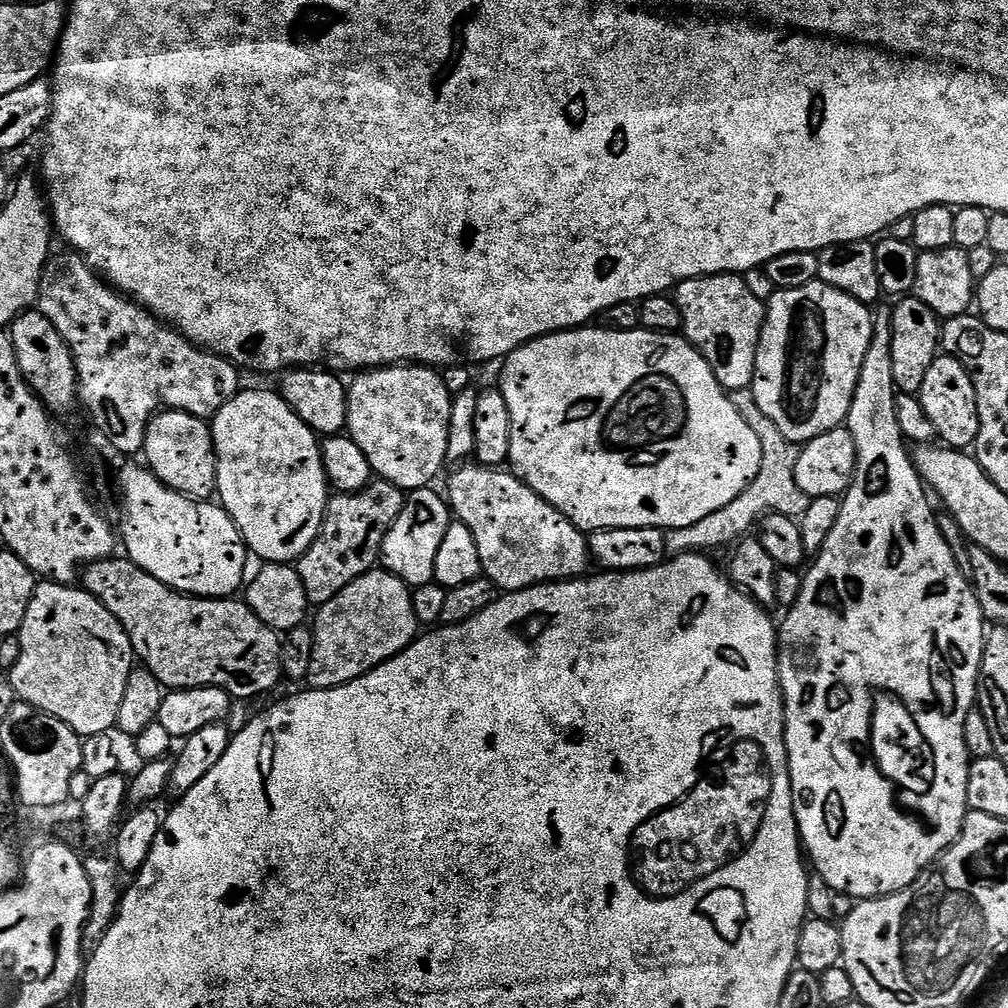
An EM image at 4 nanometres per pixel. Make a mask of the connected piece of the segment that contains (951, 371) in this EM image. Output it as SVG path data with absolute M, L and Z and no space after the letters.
M947 354L937 355L930 370L926 370L926 382L922 382L918 399L927 418L933 423L937 437L947 447L968 450L975 445L980 429L978 398L974 394L974 382L960 360Z

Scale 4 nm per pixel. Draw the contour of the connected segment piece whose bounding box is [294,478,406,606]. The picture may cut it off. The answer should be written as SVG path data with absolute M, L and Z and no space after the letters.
M379 478L373 479L362 490L336 492L329 499L318 538L294 564L305 587L309 605L319 606L330 602L330 598L346 590L350 582L377 567L382 542L404 509L405 499L405 489Z

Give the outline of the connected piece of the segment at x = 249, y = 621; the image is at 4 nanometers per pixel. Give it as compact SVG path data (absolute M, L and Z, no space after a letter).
M116 559L99 560L87 565L82 572L82 587L95 600L100 600L102 606L114 614L114 618L118 618L122 630L126 630L130 638L135 657L154 674L161 687L171 691L218 688L232 699L240 701L260 696L278 682L281 683L281 637L276 630L264 625L243 599L210 600L202 596L190 596L158 582L158 578L146 574L146 570L139 568L134 561Z

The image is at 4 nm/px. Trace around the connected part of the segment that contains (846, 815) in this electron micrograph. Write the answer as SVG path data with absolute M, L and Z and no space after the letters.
M879 308L874 312L870 350L866 350L866 358L862 361L862 374L858 374L858 386L854 390L846 421L856 447L856 472L852 475L851 486L842 497L840 513L833 529L825 544L815 553L816 565L803 573L804 585L798 594L798 602L787 609L785 616L788 617L784 625L779 625L776 653L776 673L780 676L780 694L784 698L784 745L788 751L792 805L796 827L800 830L800 843L815 875L821 876L831 886L833 893L841 892L857 902L889 896L910 886L925 875L960 836L964 817L970 811L966 798L970 757L964 741L964 723L977 703L976 683L980 680L986 635L986 621L978 606L978 598L972 590L969 577L964 576L956 565L950 546L939 532L937 513L932 512L926 485L916 472L909 445L899 429L895 413L898 389L894 382L894 358L890 358L892 308Z

